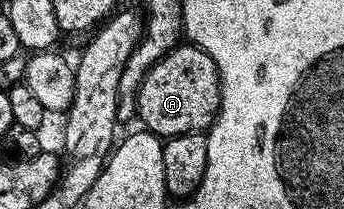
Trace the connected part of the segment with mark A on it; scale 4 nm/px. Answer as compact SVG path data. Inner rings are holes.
M182 43L173 49L163 59L151 67L151 71L143 79L143 83L137 88L137 112L136 116L146 130L157 134L162 139L178 137L184 133L199 133L208 130L217 112L221 109L221 76L217 74L217 64L202 49L192 43Z

